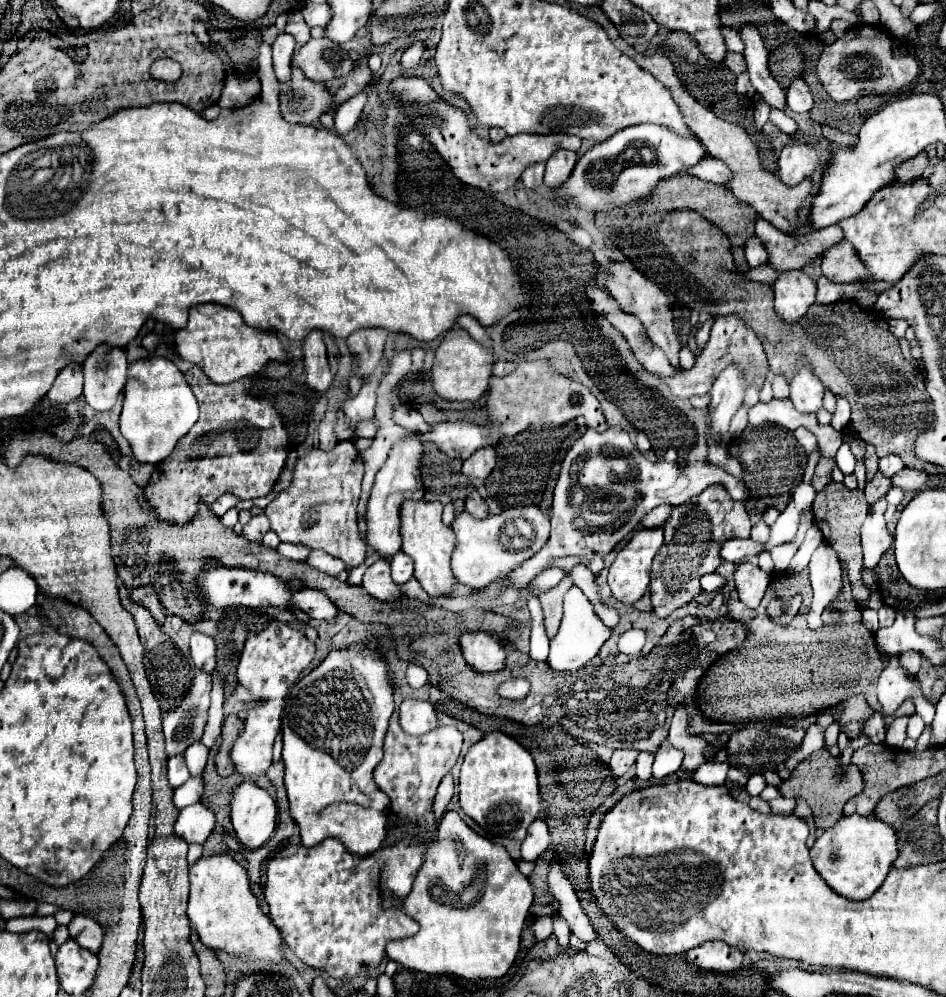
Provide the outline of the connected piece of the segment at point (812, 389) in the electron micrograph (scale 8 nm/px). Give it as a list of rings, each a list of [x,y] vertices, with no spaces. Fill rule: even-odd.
[[[804,358],[796,364],[798,374],[790,384],[790,400],[794,408],[802,414],[816,414],[822,408],[824,398],[824,384],[812,374],[812,368]]]

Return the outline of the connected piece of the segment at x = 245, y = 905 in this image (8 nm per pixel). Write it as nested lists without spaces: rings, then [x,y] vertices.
[[[228,854],[200,858],[190,866],[188,918],[200,940],[212,950],[224,950],[226,954],[244,960],[264,960],[274,964],[286,960],[278,928],[262,912],[256,896],[252,894],[246,870]]]

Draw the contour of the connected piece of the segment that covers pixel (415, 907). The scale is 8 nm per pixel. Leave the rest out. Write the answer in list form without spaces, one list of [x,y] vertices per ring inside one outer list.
[[[446,812],[444,818],[440,820],[440,830],[438,830],[438,836],[432,840],[432,844],[428,844],[428,850],[426,850],[426,858],[424,858],[424,868],[420,868],[416,880],[414,880],[414,886],[412,886],[412,892],[402,900],[402,906],[404,906],[404,912],[408,916],[412,916],[418,924],[420,924],[420,932],[414,936],[414,938],[408,938],[408,940],[396,940],[396,942],[390,942],[386,952],[388,952],[388,958],[410,968],[410,970],[416,970],[416,972],[426,972],[426,974],[454,974],[454,976],[460,976],[460,978],[466,978],[466,980],[496,980],[496,978],[502,978],[510,966],[514,964],[516,960],[516,954],[520,950],[520,934],[522,934],[522,928],[524,928],[524,922],[526,922],[526,916],[529,914],[530,906],[532,906],[532,898],[534,898],[534,890],[530,886],[530,882],[526,876],[520,874],[518,870],[518,864],[512,860],[512,856],[506,852],[504,846],[500,844],[494,844],[482,836],[478,836],[460,816],[458,812]]]

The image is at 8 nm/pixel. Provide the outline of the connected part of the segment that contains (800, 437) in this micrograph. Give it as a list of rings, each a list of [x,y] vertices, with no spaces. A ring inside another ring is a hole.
[[[798,428],[798,430],[794,430],[794,436],[796,436],[796,440],[806,448],[808,454],[818,446],[818,444],[816,444],[816,436],[814,436],[810,430],[806,430],[806,428]]]

